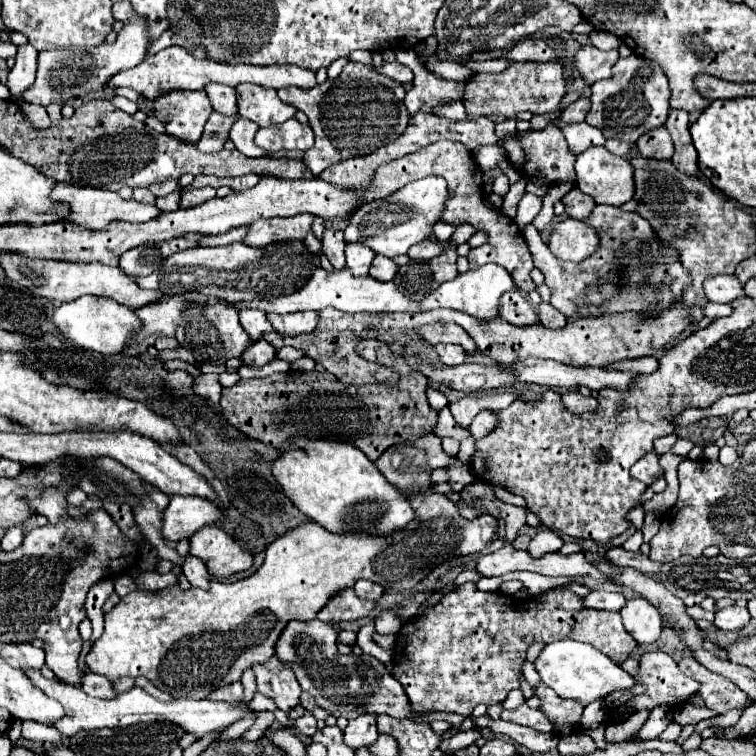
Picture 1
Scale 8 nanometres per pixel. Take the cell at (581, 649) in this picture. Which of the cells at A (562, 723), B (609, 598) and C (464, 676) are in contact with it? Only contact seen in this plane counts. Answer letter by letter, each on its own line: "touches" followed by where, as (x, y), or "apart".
A: touches (562, 696)
B: apart
C: touches (586, 643)

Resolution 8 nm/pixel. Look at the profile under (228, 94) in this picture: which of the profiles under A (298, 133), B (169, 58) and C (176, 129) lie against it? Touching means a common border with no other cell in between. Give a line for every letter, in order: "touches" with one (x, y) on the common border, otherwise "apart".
A: apart
B: touches (219, 83)
C: touches (208, 99)

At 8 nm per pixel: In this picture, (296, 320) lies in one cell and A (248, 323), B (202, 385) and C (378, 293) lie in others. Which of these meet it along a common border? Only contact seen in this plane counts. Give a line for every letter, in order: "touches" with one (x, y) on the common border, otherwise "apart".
A: touches (269, 321)
B: apart
C: touches (293, 312)

